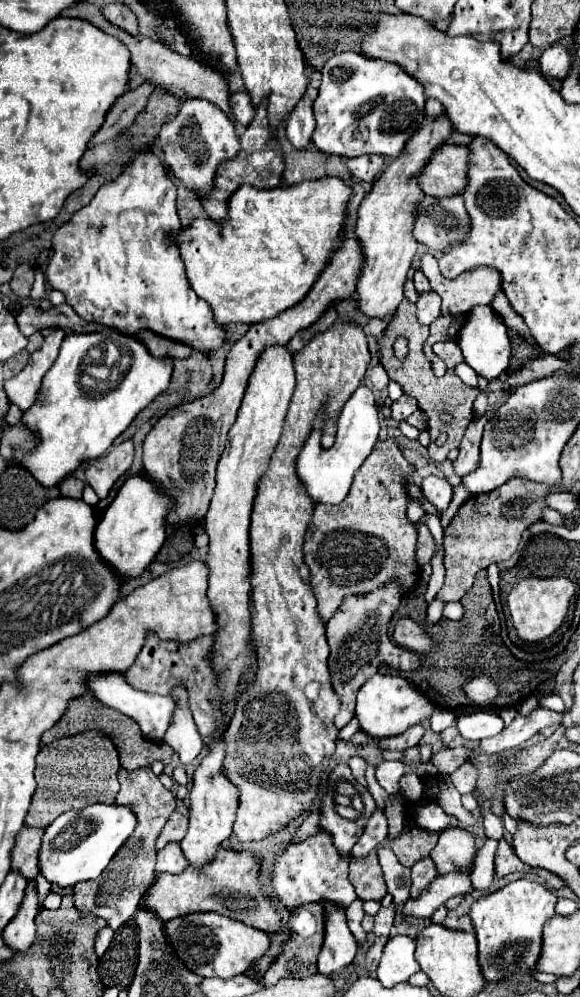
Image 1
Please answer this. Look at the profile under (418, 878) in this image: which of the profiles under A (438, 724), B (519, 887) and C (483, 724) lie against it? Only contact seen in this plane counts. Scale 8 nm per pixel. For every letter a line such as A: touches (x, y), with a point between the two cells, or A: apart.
A: apart
B: apart
C: apart

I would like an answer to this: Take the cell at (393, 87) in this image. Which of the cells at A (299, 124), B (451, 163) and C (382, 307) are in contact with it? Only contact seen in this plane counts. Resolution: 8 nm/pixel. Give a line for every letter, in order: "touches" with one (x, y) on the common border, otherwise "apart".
A: touches (314, 118)
B: apart
C: touches (410, 137)

